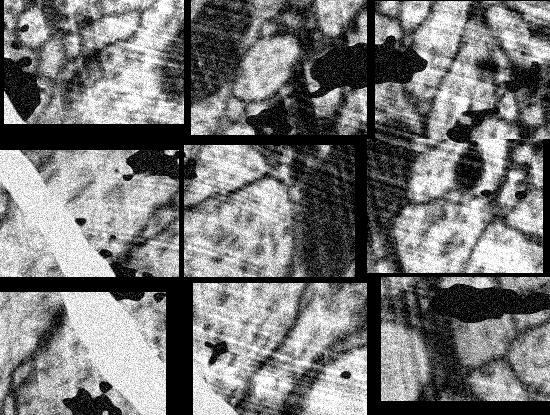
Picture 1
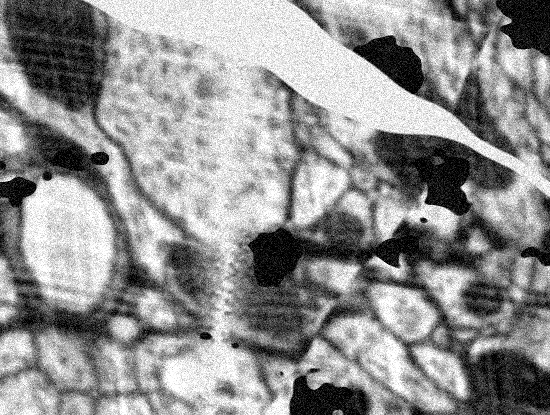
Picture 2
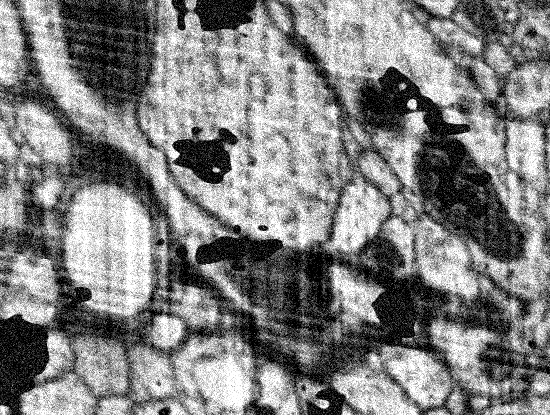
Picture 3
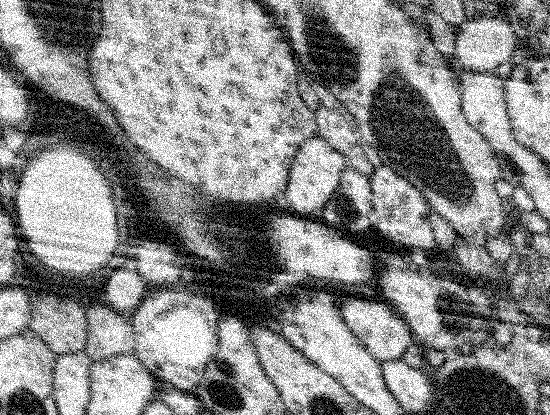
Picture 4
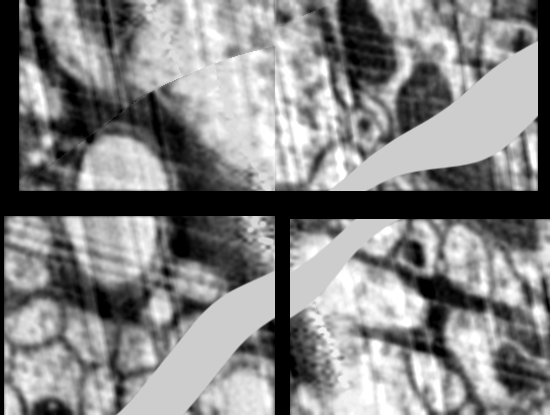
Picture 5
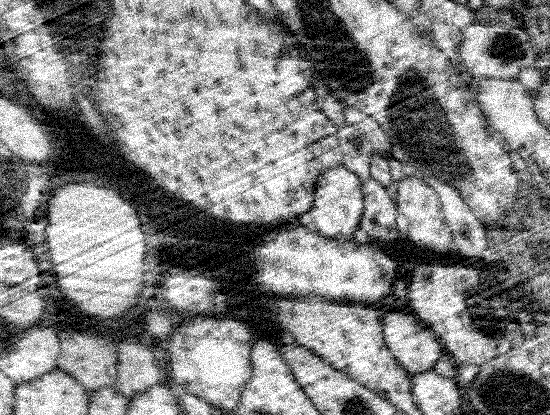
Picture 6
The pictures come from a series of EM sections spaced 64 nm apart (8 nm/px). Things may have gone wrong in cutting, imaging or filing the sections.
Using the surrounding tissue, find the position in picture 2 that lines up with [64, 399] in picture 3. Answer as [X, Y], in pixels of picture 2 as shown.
[27, 396]

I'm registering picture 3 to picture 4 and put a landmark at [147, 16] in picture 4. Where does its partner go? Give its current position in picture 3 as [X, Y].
[191, 61]

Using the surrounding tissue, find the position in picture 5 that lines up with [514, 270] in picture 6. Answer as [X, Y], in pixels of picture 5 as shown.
[547, 325]

